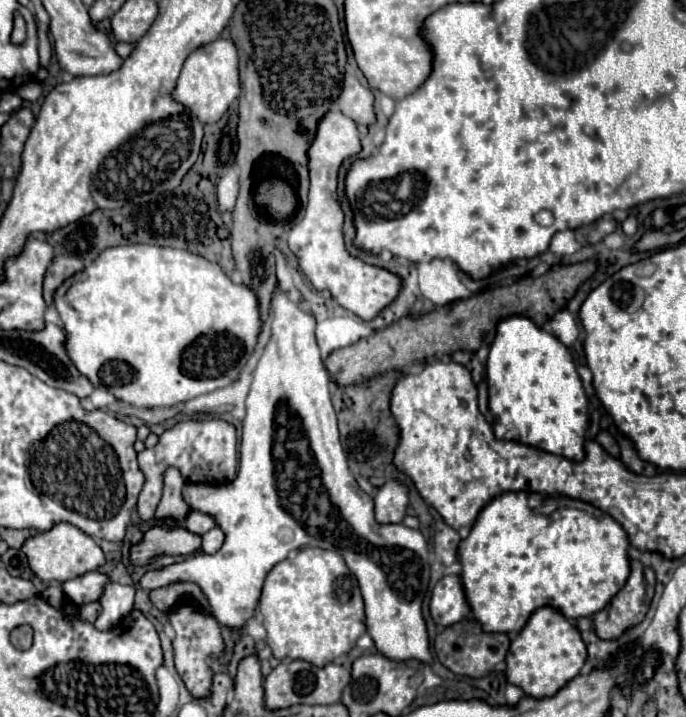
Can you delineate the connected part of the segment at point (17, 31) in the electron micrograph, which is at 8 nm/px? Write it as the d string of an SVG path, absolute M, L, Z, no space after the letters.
M16 15L14 31L12 31L12 41L14 43L22 43L24 39L26 39L26 25L24 25L24 19L20 15Z

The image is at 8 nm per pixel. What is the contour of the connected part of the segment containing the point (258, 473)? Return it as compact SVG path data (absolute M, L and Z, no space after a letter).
M280 285L272 293L272 323L270 341L254 369L250 393L246 397L246 417L242 421L242 443L240 443L240 471L234 481L212 487L184 483L182 497L200 513L208 513L216 519L216 525L226 533L226 541L216 555L198 555L182 563L164 567L160 571L148 571L140 585L148 591L176 583L190 581L200 585L204 591L210 613L218 623L240 629L254 613L260 599L260 591L270 569L284 561L292 549L300 547L320 547L336 551L346 559L348 569L356 575L364 605L366 605L366 627L376 643L376 649L394 661L416 659L420 663L430 663L430 645L426 623L422 617L422 601L428 591L430 565L426 539L420 531L408 529L406 525L378 525L374 519L374 501L366 495L354 475L348 469L346 455L340 445L336 415L330 401L330 377L320 357L320 349L314 337L316 319L312 313L302 311L302 307L290 299L288 291Z

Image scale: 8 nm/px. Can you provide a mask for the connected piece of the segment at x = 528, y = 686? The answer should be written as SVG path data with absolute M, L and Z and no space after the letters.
M542 607L532 613L524 629L510 643L506 655L506 681L516 685L528 697L552 697L556 695L568 681L572 681L586 663L586 645L574 625L562 617L556 609Z

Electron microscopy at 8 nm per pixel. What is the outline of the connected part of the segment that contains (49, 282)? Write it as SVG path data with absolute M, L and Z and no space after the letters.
M68 255L54 257L52 265L46 269L46 275L44 275L44 299L50 307L52 307L52 295L58 289L58 285L62 285L64 279L72 277L82 267L84 267L82 261L76 257L68 257Z

